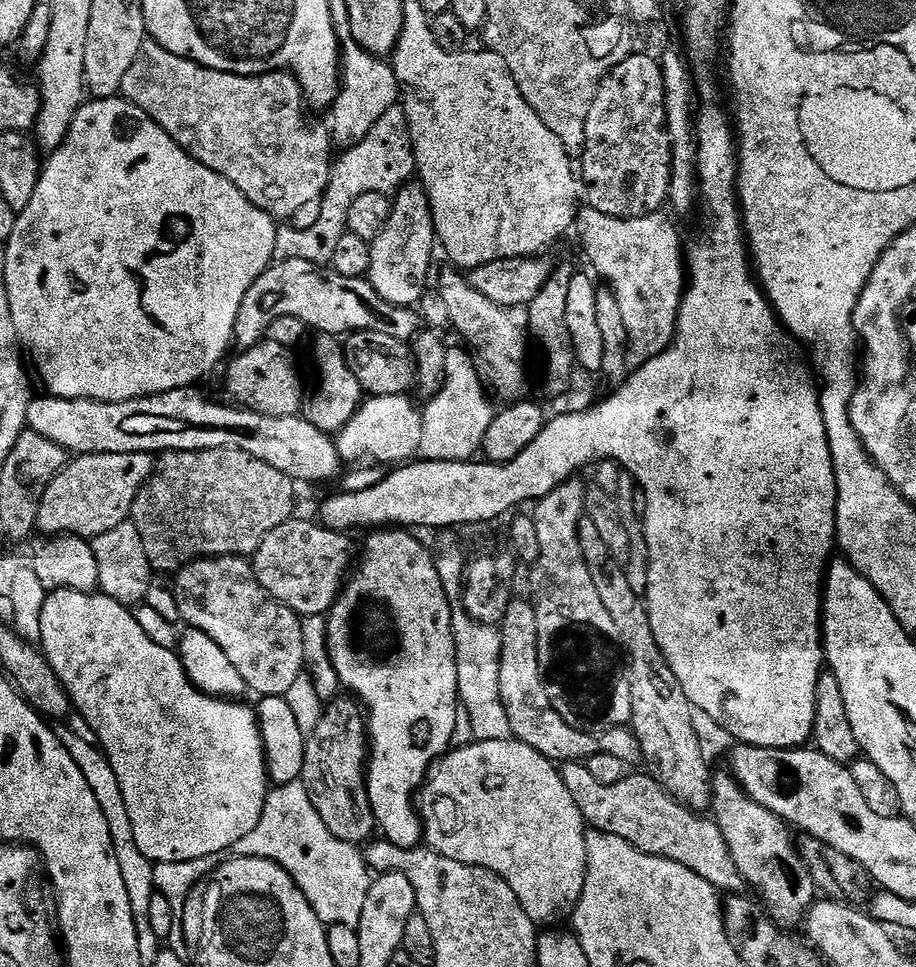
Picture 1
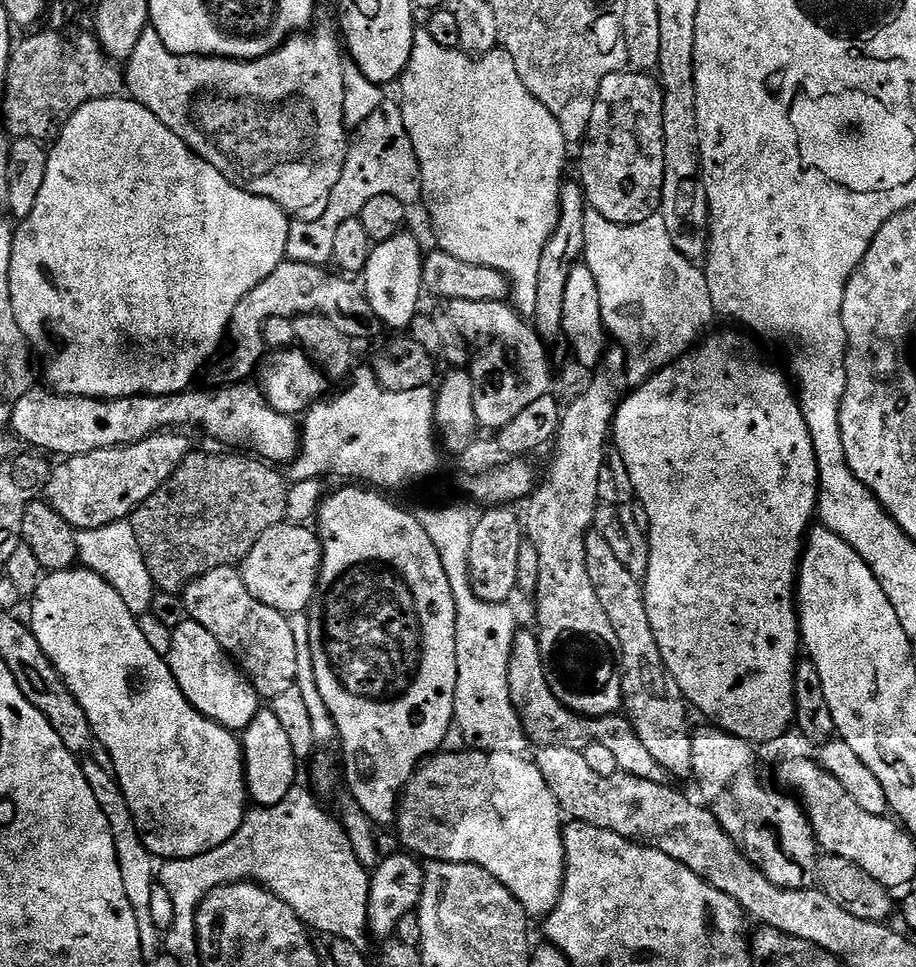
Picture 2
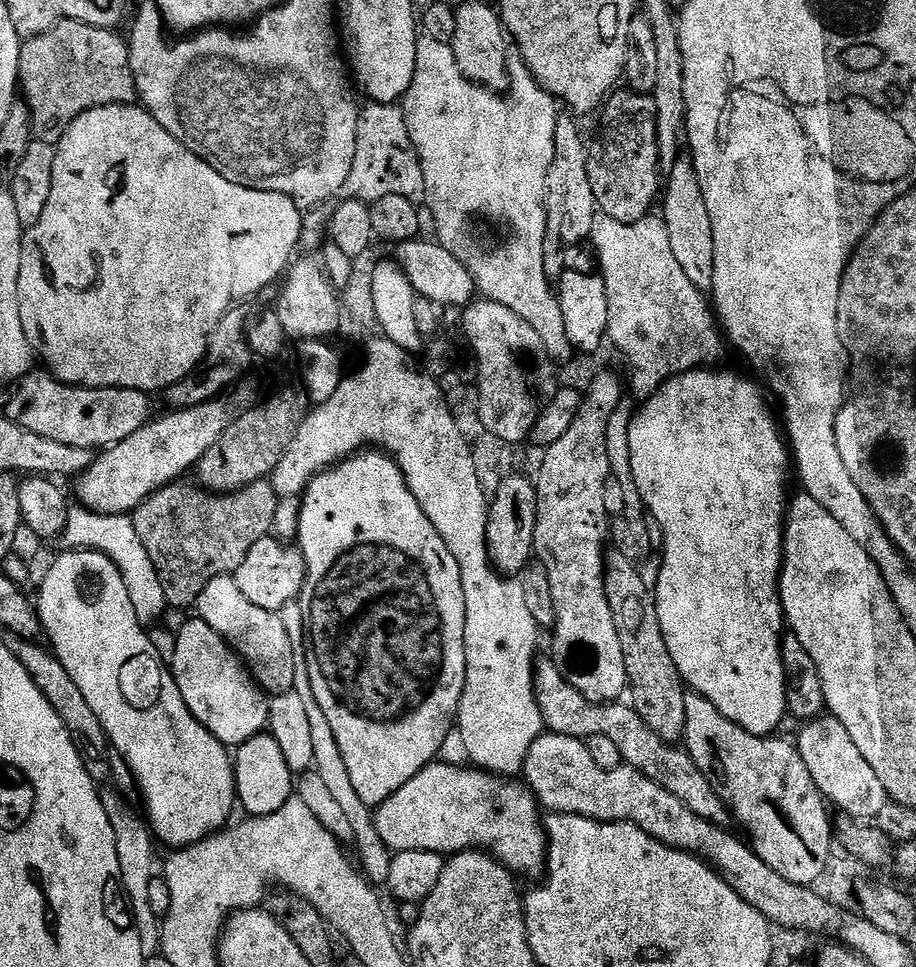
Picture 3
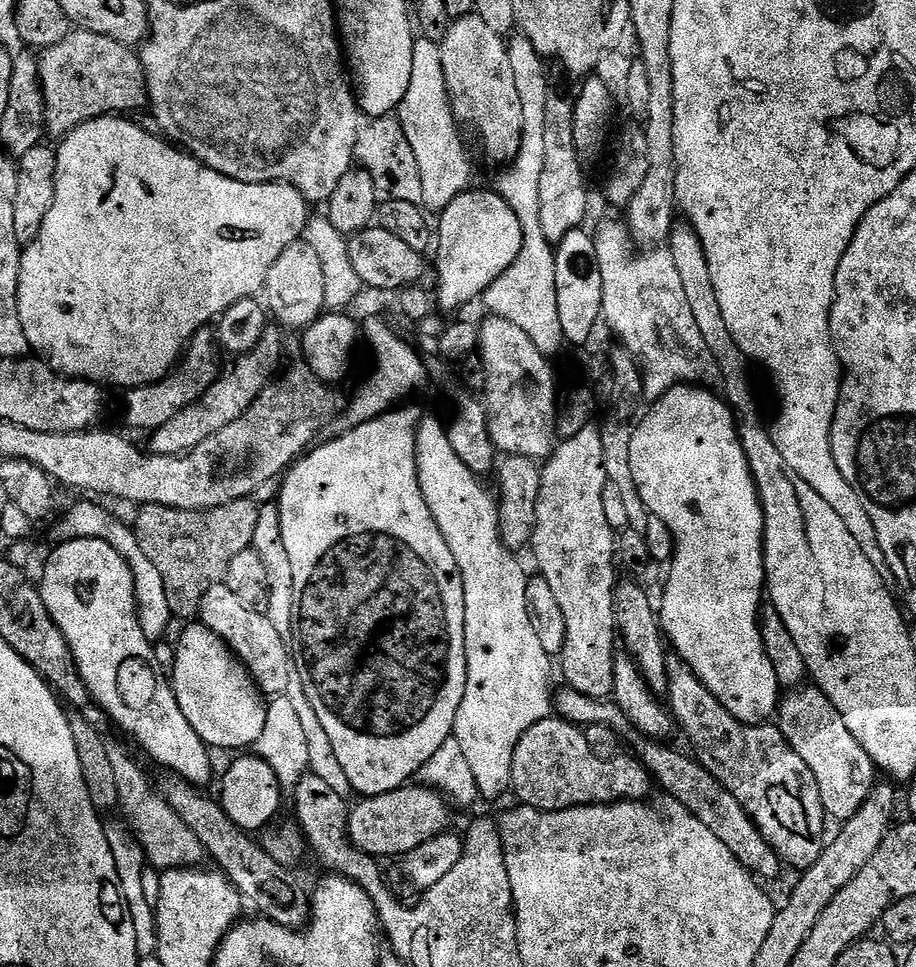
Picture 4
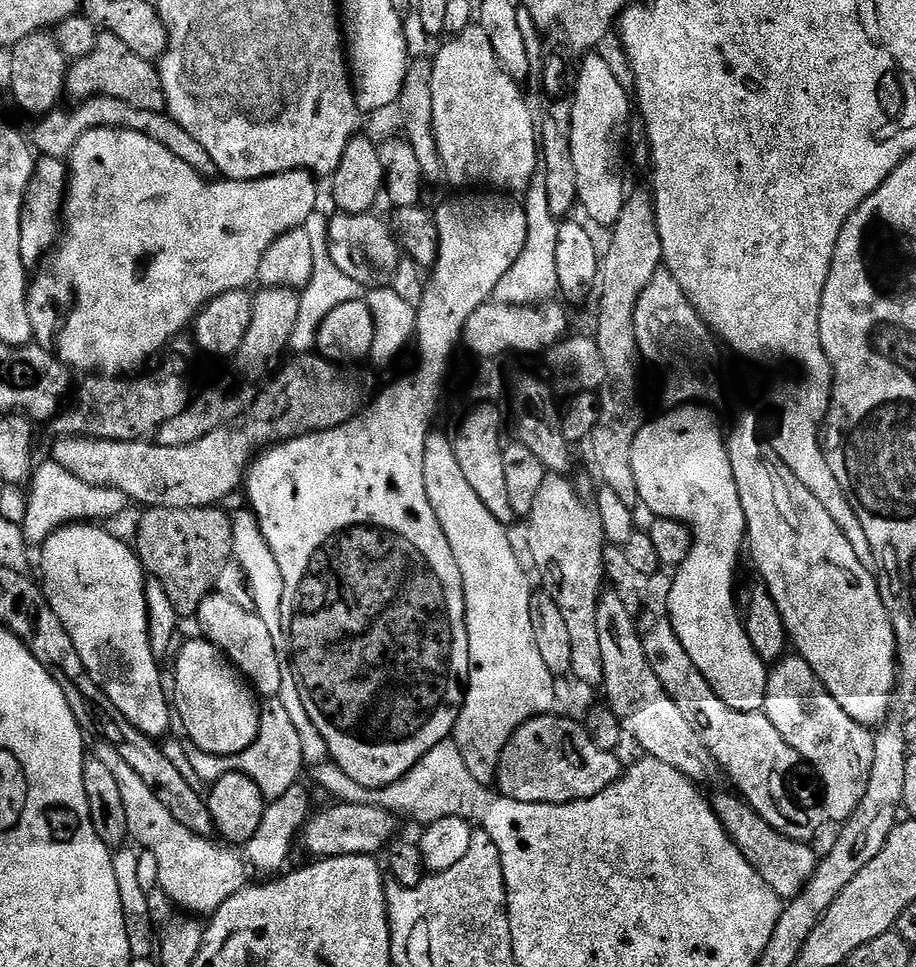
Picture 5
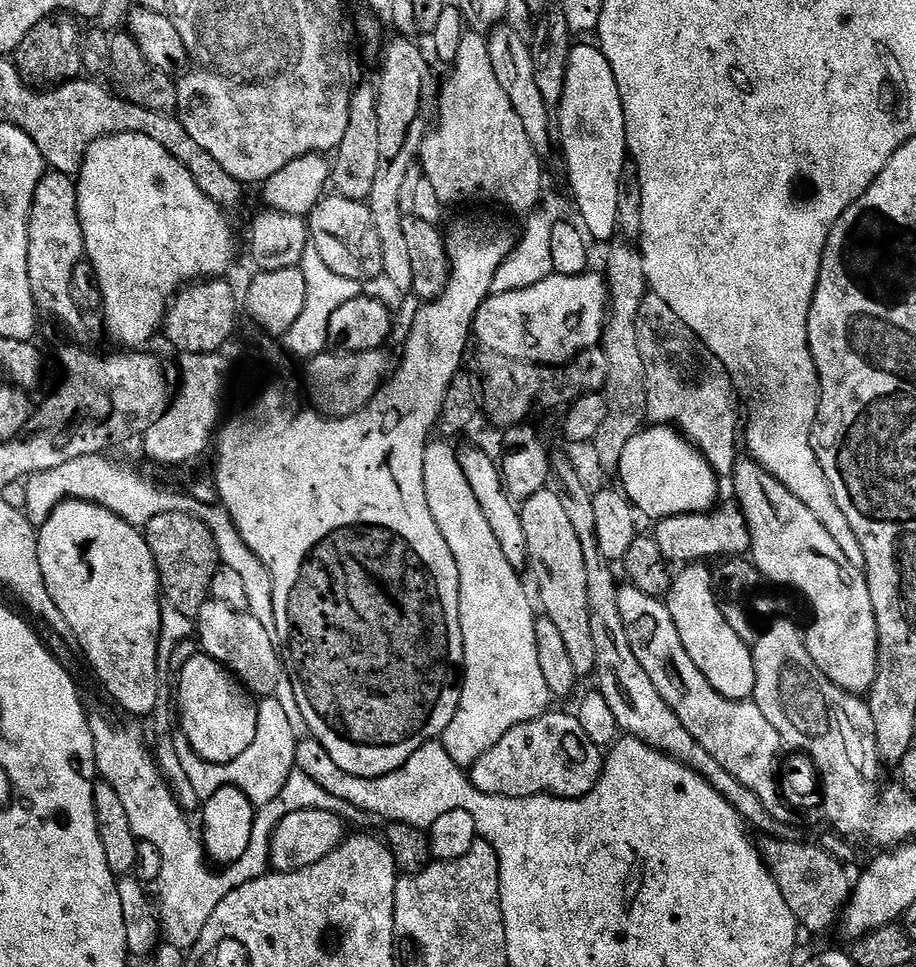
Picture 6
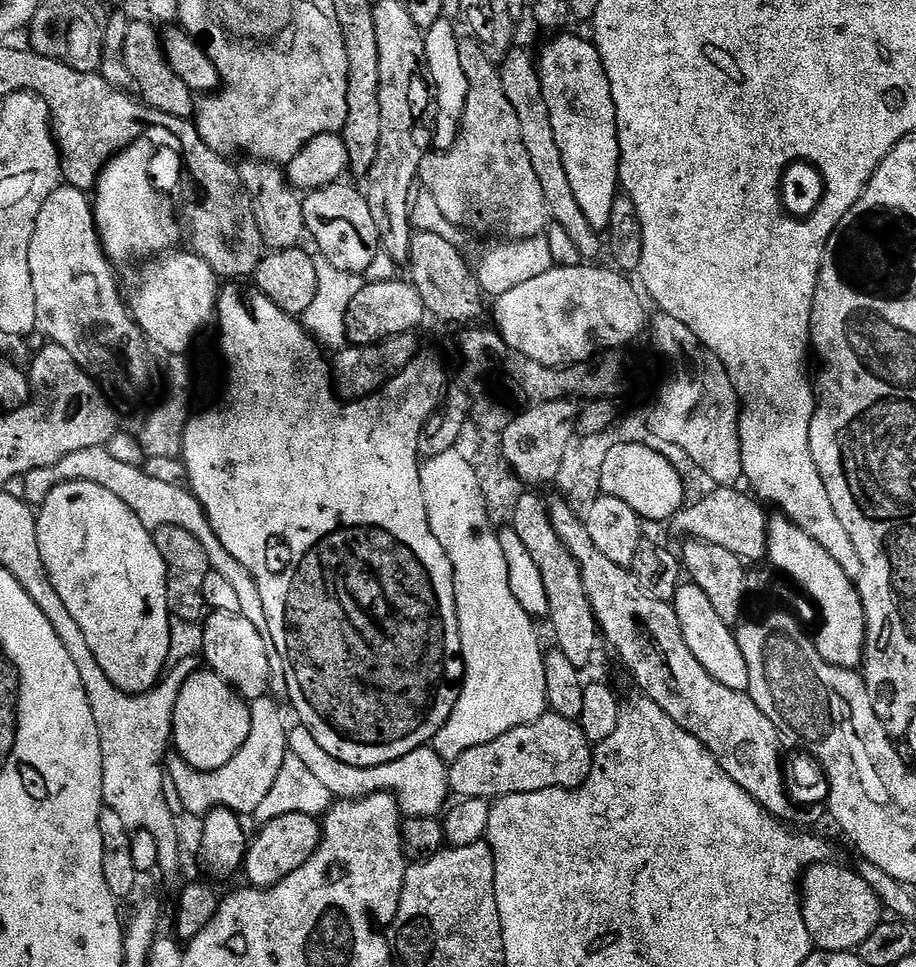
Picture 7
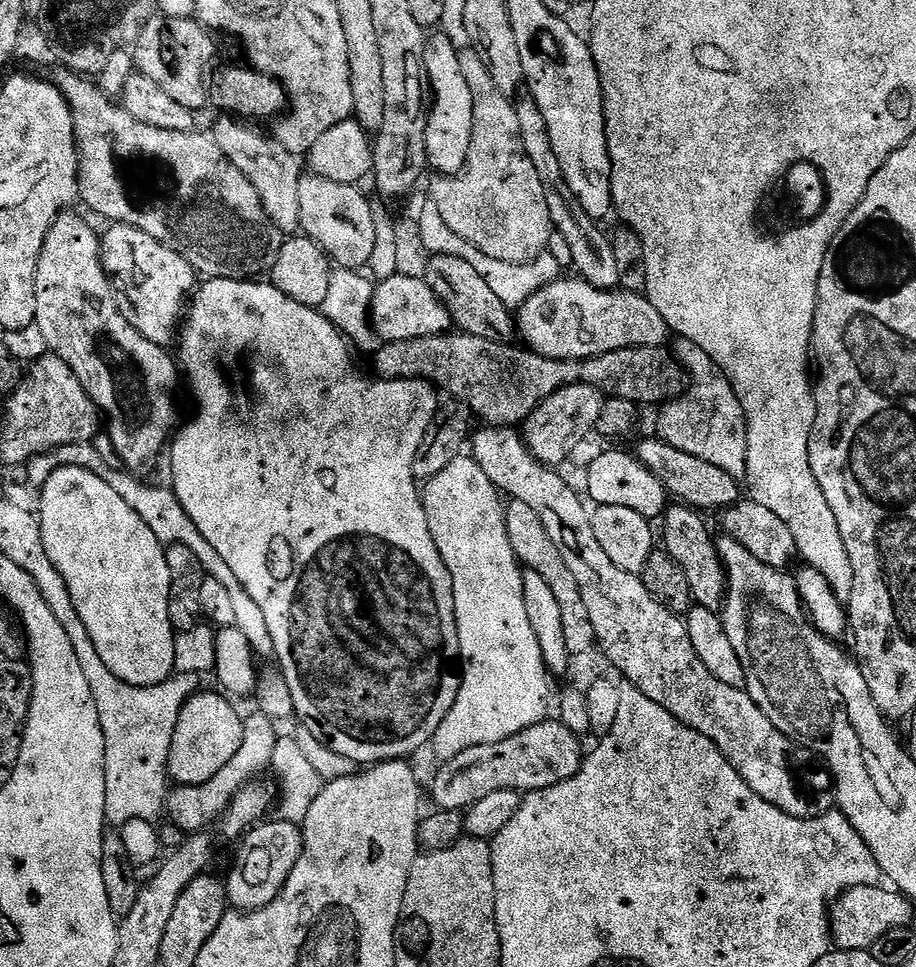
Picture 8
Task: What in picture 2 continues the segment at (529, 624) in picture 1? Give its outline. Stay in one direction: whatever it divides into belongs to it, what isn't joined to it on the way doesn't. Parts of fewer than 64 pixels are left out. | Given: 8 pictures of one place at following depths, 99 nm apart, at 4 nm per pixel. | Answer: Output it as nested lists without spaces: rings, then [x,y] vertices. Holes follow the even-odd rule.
[[[517,631],[512,647],[512,657],[508,667],[508,681],[512,691],[512,701],[516,703],[516,709],[520,711],[520,718],[524,721],[524,731],[529,741],[540,743],[540,746],[560,745],[562,747],[590,750],[596,743],[602,743],[611,749],[617,749],[618,742],[616,734],[622,733],[629,725],[627,715],[617,714],[615,716],[581,716],[579,712],[573,712],[559,696],[552,690],[552,685],[548,682],[548,674],[544,667],[544,655],[540,653],[540,638],[535,631]]]

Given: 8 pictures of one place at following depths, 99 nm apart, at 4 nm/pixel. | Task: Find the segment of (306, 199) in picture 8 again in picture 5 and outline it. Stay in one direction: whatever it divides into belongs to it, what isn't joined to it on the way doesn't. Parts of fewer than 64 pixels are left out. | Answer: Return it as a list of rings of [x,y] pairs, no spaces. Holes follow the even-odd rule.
[[[336,214],[328,221],[328,245],[334,266],[354,278],[361,289],[382,288],[392,283],[392,276],[402,259],[402,249],[391,228],[376,214]]]

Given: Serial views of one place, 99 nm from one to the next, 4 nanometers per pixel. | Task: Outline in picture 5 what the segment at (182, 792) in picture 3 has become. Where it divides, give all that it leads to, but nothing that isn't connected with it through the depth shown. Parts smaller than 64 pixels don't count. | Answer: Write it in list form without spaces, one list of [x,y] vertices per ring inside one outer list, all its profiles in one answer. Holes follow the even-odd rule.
[[[81,522],[68,524],[54,534],[50,534],[50,538],[46,538],[46,542],[39,549],[41,576],[39,576],[39,579],[42,581],[44,597],[50,602],[50,610],[54,610],[54,614],[58,614],[58,622],[62,622],[62,626],[66,626],[66,634],[70,634],[70,642],[74,642],[74,647],[78,650],[78,655],[82,658],[82,662],[86,662],[86,670],[90,674],[90,678],[94,678],[94,682],[110,698],[110,702],[114,702],[114,706],[118,706],[118,710],[122,710],[122,714],[135,728],[142,730],[147,736],[161,738],[160,736],[167,734],[172,720],[174,724],[174,712],[162,695],[161,679],[159,677],[162,668],[150,650],[146,590],[144,589],[146,573],[143,564],[140,563],[139,556],[136,555],[135,547],[129,541],[127,544],[126,541],[119,540],[116,536],[111,536],[104,528],[107,527],[101,526],[96,522]]]

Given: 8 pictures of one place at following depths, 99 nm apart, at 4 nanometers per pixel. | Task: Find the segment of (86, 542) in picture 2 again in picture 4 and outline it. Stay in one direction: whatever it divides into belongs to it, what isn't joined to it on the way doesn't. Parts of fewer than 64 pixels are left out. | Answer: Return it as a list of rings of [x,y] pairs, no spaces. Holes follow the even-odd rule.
[[[78,502],[70,507],[68,512],[57,522],[52,530],[52,538],[52,542],[56,544],[76,540],[100,540],[113,546],[114,550],[123,556],[124,561],[131,568],[135,586],[136,617],[142,628],[142,634],[145,635],[147,641],[153,644],[161,641],[169,622],[174,617],[169,608],[169,602],[166,600],[162,578],[159,577],[158,570],[151,565],[150,558],[142,553],[135,531],[129,525],[127,527],[110,511],[94,502]]]

